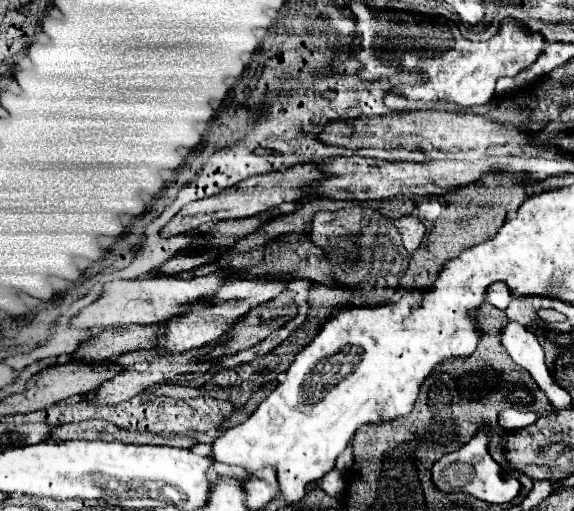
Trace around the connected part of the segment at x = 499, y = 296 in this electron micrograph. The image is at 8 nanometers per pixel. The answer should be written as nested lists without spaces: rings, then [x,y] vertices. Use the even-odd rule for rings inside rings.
[[[492,284],[492,296],[488,296],[488,302],[492,304],[492,306],[496,306],[496,308],[506,308],[506,304],[508,304],[508,290],[504,288],[504,284]]]

